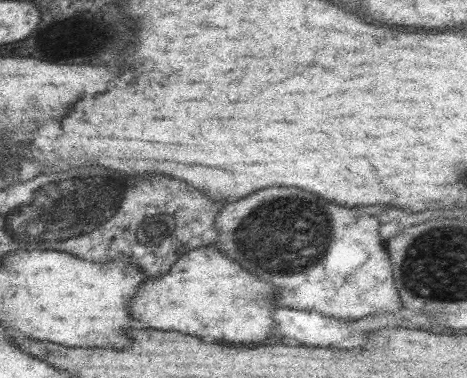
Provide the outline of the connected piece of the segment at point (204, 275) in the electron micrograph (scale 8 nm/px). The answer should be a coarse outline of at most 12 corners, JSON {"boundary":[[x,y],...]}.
{"boundary":[[212,244],[141,281],[131,319],[263,343],[278,292]]}

